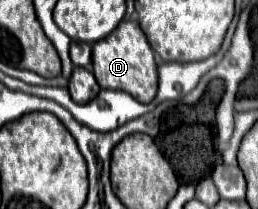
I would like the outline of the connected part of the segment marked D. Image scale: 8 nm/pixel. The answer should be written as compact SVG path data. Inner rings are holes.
M123 20L105 40L93 44L93 74L101 88L123 90L135 100L149 104L157 94L157 64L139 22Z

